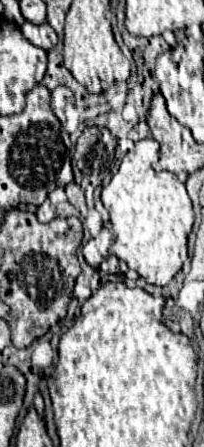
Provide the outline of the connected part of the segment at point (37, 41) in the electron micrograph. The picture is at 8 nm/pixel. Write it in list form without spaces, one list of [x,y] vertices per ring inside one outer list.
[[[26,21],[26,23],[20,27],[20,31],[22,31],[22,35],[24,35],[30,43],[42,47],[44,51],[50,51],[50,49],[56,45],[56,41],[58,41],[56,31],[50,27],[48,21],[44,21],[44,23],[40,23],[40,25],[34,25],[34,23]]]

